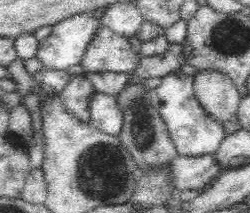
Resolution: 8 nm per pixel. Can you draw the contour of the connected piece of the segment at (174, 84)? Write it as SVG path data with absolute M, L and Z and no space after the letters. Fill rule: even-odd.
M179 70L162 77L159 86L146 92L151 106L166 123L168 134L175 144L179 156L197 157L214 154L226 136L223 123L217 122L201 108L194 92L194 76Z

